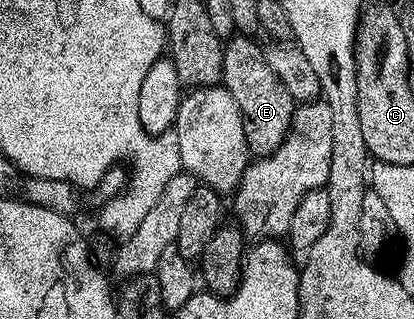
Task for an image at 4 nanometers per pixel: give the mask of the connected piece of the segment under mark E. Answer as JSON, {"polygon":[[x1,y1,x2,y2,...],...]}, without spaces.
{"polygon":[[235,34,225,41,222,53,221,83,236,98,236,106,240,106,240,114,244,122,244,138,255,157,267,156,275,152,289,134,294,117,296,101,288,90,284,90,284,82,272,74,272,66,268,66,265,51,258,49,257,39]]}

